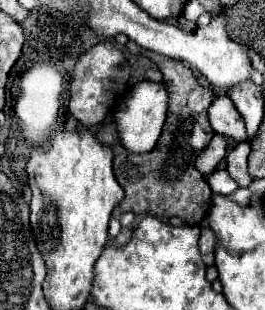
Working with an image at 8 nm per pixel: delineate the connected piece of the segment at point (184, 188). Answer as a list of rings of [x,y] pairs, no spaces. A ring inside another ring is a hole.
[[[128,41],[126,47],[132,53],[146,55],[160,67],[164,81],[170,87],[170,107],[168,107],[168,119],[166,119],[164,131],[158,139],[158,145],[150,153],[130,153],[128,149],[124,149],[114,121],[104,123],[98,129],[98,139],[106,145],[112,145],[112,149],[114,149],[114,175],[126,193],[112,215],[118,217],[124,211],[134,211],[138,215],[156,215],[158,219],[180,217],[188,225],[198,225],[208,215],[212,191],[210,191],[210,185],[206,183],[204,175],[194,165],[198,151],[190,147],[190,131],[192,131],[194,123],[200,123],[200,127],[208,135],[212,135],[212,127],[206,119],[206,111],[214,99],[214,93],[210,87],[202,87],[196,81],[192,69],[188,69],[182,61],[162,57],[154,51],[146,51],[146,49],[138,47],[134,41]]]

